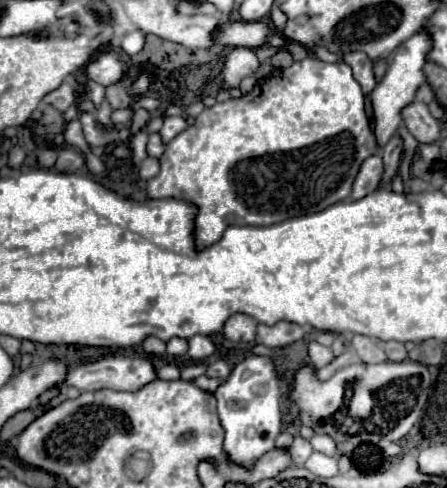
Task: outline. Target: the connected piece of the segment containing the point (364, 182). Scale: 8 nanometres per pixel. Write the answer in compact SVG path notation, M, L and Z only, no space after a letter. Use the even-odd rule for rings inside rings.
M381 154L367 158L363 162L357 178L355 178L351 198L359 200L359 198L365 198L367 194L375 192L383 182L383 170L385 170L385 166L383 166L383 160L381 160Z

